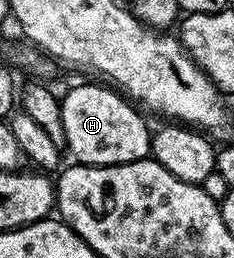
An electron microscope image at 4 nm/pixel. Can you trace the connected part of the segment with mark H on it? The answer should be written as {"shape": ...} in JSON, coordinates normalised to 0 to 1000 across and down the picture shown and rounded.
{"shape":[[[312,326],[261,388],[286,589],[295,578],[325,605],[312,612],[350,640],[517,640],[620,620],[650,570],[650,516],[598,457],[603,426],[491,341],[444,329]]]}

